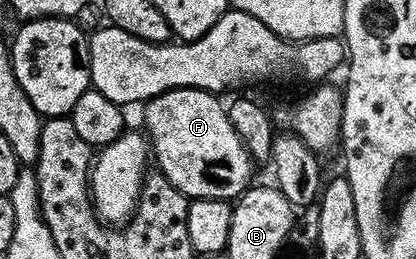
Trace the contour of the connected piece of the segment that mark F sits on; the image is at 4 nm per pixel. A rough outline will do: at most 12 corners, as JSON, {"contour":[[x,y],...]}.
{"contour":[[207,89],[145,102],[157,168],[185,197],[246,192],[252,158]]}

